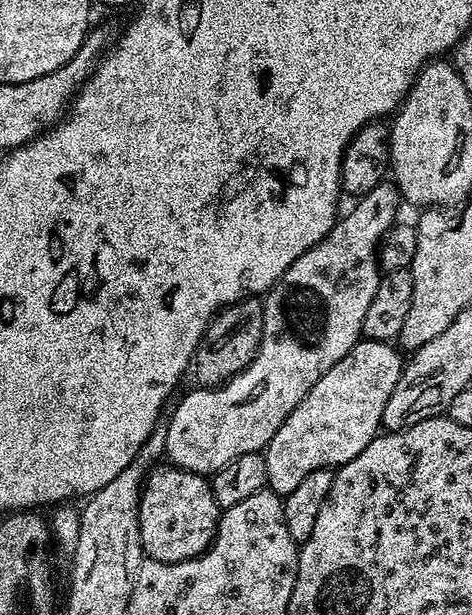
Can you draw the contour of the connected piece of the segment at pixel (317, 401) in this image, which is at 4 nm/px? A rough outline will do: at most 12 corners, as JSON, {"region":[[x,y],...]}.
{"region":[[361,340],[282,420],[267,489],[354,460],[404,363]]}

